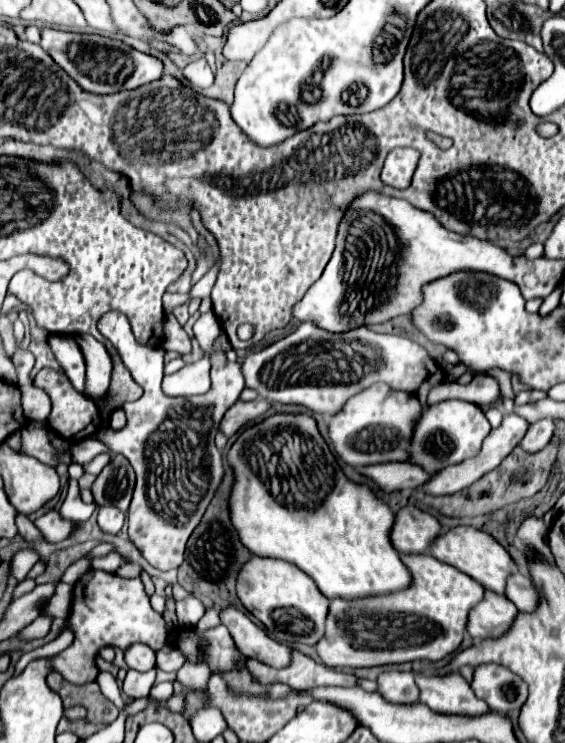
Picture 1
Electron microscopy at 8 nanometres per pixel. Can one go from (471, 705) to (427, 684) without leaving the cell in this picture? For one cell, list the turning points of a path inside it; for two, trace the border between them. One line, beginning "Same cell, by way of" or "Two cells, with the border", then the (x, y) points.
Same cell, by way of (459, 709), (454, 697)

